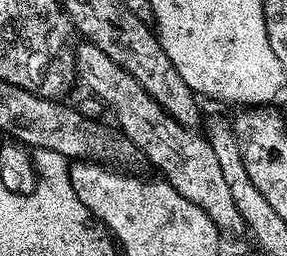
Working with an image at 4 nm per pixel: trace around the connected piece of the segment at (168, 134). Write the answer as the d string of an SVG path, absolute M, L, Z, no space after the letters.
M86 40L80 41L80 43L75 46L75 73L78 81L84 82L115 113L114 125L123 131L126 138L133 140L133 144L146 161L148 158L153 165L159 166L160 172L163 173L160 175L182 198L189 200L197 208L201 208L201 212L205 212L205 216L209 216L209 220L213 220L220 235L244 233L243 217L241 212L237 212L237 204L233 204L233 196L225 184L225 176L221 176L221 164L217 164L217 156L213 156L213 148L207 142L206 137L200 133L199 135L195 134L197 132L194 129L177 124L177 120L173 120L173 116L169 116L167 110L161 108L161 104L157 104L157 100L153 100L149 96L149 92L145 92L145 88L141 88L141 84L137 84L137 80L133 80L133 76L129 76L129 72L125 72L125 68L121 68L121 64L109 60L109 56L105 56L105 52L101 52L101 48L97 48L92 42Z

